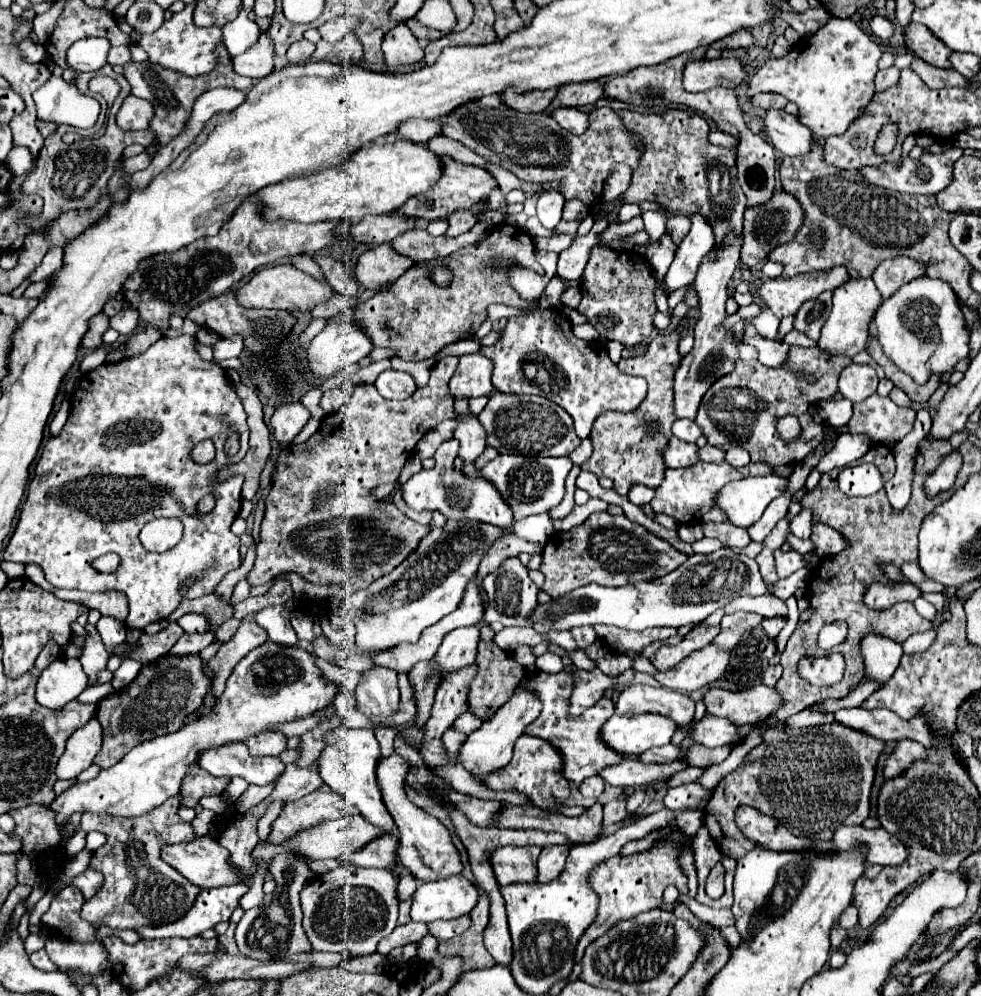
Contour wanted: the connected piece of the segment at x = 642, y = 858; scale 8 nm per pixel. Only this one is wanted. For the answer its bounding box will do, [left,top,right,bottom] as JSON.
[574,834,688,966]

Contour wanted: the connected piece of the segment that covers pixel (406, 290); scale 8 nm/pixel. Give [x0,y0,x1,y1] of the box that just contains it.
[346,228,544,362]

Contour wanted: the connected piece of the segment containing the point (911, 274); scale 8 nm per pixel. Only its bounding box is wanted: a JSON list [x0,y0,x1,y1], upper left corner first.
[872,256,926,298]

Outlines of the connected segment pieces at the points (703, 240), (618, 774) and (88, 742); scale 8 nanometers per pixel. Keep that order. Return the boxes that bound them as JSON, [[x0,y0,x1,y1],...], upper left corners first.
[[664,216,714,294],[598,760,688,786],[56,718,102,779]]

